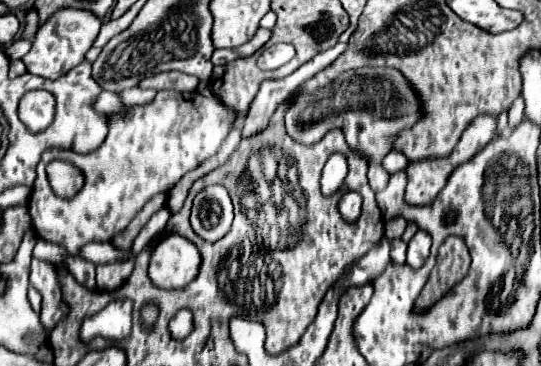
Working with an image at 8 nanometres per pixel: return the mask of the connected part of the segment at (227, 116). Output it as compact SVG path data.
M158 91L156 99L152 103L134 105L126 113L112 115L108 137L104 139L104 143L94 153L86 153L82 157L68 157L68 161L72 161L86 175L86 183L84 183L82 191L72 201L62 201L60 197L54 197L54 193L50 193L50 185L48 185L44 167L52 159L56 159L58 155L56 155L56 151L52 153L52 149L46 151L40 165L38 165L38 177L34 181L30 201L28 201L28 213L32 217L34 231L36 231L36 225L38 225L38 237L40 239L64 247L66 255L68 255L68 257L64 257L68 271L86 289L96 289L96 281L94 281L96 265L92 261L86 261L84 257L80 257L80 249L86 243L110 241L114 235L122 233L128 227L128 223L136 217L136 213L154 195L166 193L182 175L186 175L188 171L196 169L202 161L212 157L220 149L220 145L226 139L226 135L230 133L230 129L236 127L234 125L236 119L238 119L238 113L234 109L222 105L222 101L218 101L214 95L204 97L198 91L194 91L194 93Z

